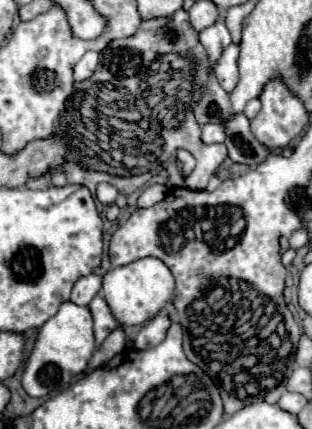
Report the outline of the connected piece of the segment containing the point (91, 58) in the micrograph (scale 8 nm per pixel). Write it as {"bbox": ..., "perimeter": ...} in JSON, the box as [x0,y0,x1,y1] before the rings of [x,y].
{"bbox":[75,51,99,81],"perimeter":[[[87,51],[87,53],[79,59],[79,63],[75,65],[75,81],[85,81],[85,79],[89,79],[89,77],[95,73],[97,63],[99,63],[99,55],[97,55],[95,51]]]}

